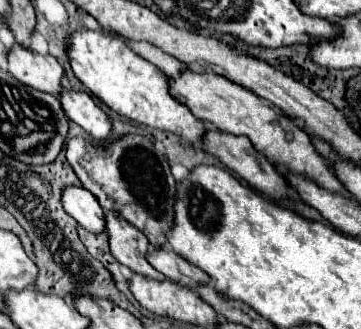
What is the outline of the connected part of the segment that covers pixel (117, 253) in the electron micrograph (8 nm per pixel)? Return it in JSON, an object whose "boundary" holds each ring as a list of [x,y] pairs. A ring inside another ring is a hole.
{"boundary":[[[106,212],[104,218],[112,256],[132,272],[146,274],[148,278],[162,278],[162,274],[158,274],[158,270],[154,270],[146,260],[150,248],[148,238],[136,226],[122,220],[118,212]]]}

